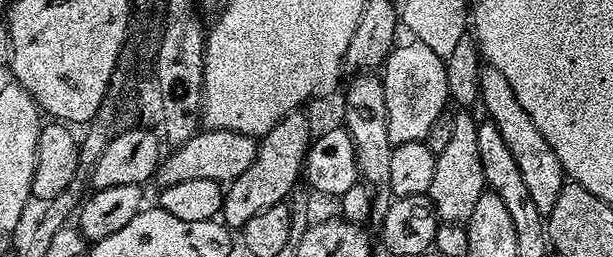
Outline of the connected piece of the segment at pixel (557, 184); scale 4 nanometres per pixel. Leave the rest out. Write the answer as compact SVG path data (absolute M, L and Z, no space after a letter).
M488 66L482 67L479 100L481 104L485 103L484 115L493 120L495 126L499 126L499 132L503 134L503 140L507 142L519 170L523 173L523 182L539 214L547 218L559 198L559 190L563 190L567 182L563 166L559 158L555 158L555 150L547 146L547 138L539 134L539 126L535 126L535 122L531 122L531 117L527 115L527 110L519 106L519 98L515 98L515 90L511 90L511 84L507 82L507 78L503 78L503 74L499 74L499 70Z

